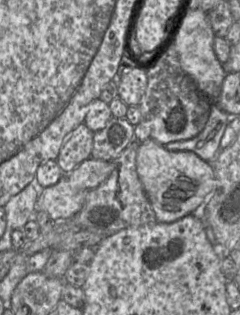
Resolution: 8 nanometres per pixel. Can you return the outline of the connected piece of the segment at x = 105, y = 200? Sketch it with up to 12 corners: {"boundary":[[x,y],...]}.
{"boundary":[[140,143],[113,159],[69,222],[104,238],[157,223],[136,169]]}

